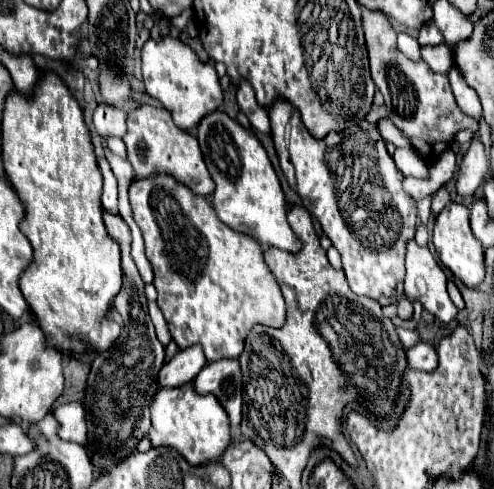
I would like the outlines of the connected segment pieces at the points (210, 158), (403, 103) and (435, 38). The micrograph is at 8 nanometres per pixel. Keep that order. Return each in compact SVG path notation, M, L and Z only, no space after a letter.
M214 111L200 121L196 129L196 137L202 149L206 167L216 183L216 191L212 195L212 207L216 209L218 217L230 229L258 239L258 243L264 247L276 247L288 253L298 253L302 243L286 221L288 211L286 211L284 191L256 135L240 127L226 113Z
M364 9L362 17L372 81L384 95L388 119L408 137L412 147L426 163L434 163L460 129L476 133L478 121L458 107L448 81L448 73L434 73L424 61L412 63L396 49L396 31L390 27L384 13Z
M430 21L430 23L426 23L426 25L420 29L420 37L418 37L418 43L420 43L420 45L446 45L446 47L450 49L450 55L452 55L452 63L456 65L456 61L454 61L454 53L452 53L452 45L444 41L442 33L438 31L438 27L436 27L432 21Z

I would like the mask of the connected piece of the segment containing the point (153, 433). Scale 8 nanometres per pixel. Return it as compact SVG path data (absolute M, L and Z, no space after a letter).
M190 383L176 389L160 389L156 393L156 399L152 399L150 413L152 427L148 431L148 439L152 447L174 447L194 467L202 467L210 461L220 461L220 455L232 441L230 423L224 407L214 399L214 395L200 397Z

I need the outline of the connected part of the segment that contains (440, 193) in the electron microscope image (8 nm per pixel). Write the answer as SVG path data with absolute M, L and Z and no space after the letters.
M440 187L436 193L434 193L434 199L432 199L432 213L438 215L450 201L450 193L446 191L446 187Z

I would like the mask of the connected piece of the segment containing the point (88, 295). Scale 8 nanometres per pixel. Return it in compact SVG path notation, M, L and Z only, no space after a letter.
M46 73L40 77L34 93L34 97L12 93L2 117L2 161L10 183L26 203L26 217L22 219L20 229L34 251L28 271L20 277L20 291L36 315L36 323L44 331L48 347L54 347L64 355L100 353L116 343L122 331L108 319L112 299L122 287L122 269L118 243L108 235L102 219L102 173L96 165L82 111L66 85L54 73Z

